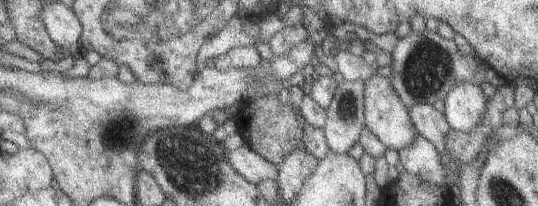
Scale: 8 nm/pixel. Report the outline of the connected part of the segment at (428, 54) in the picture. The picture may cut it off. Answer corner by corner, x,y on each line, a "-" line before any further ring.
418,31
404,37
398,37
392,53
390,53
390,87
394,91
394,95
398,95
398,99
412,109
414,105
434,105
438,99
444,99
454,83
460,81
470,81
470,83
490,83
490,87
498,87
504,85
506,81
496,75
494,69
488,69
486,65
482,65
474,55
466,57
462,53
458,53
458,49
454,47
452,41
442,39
438,33
428,33
428,31

